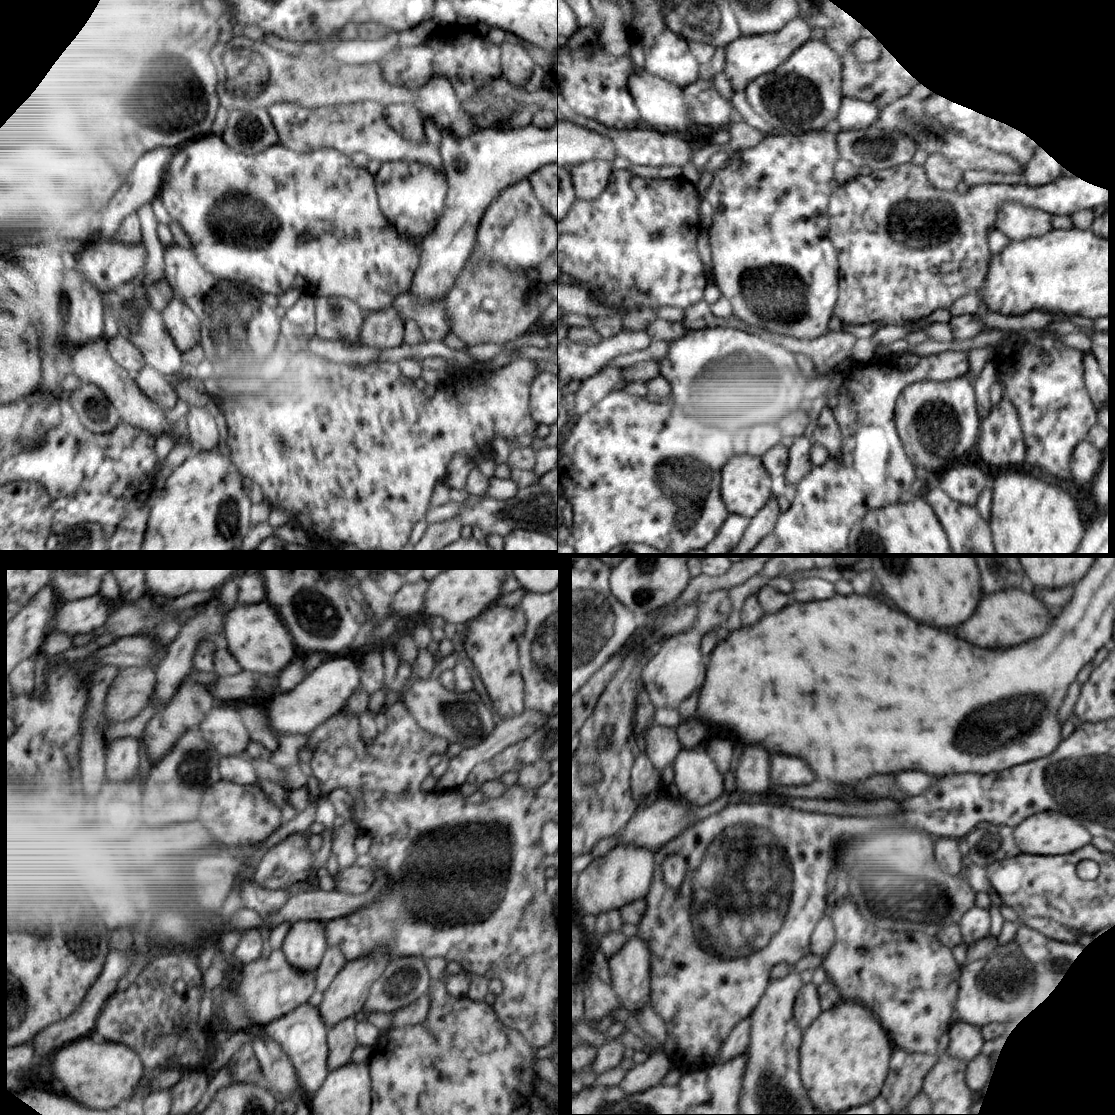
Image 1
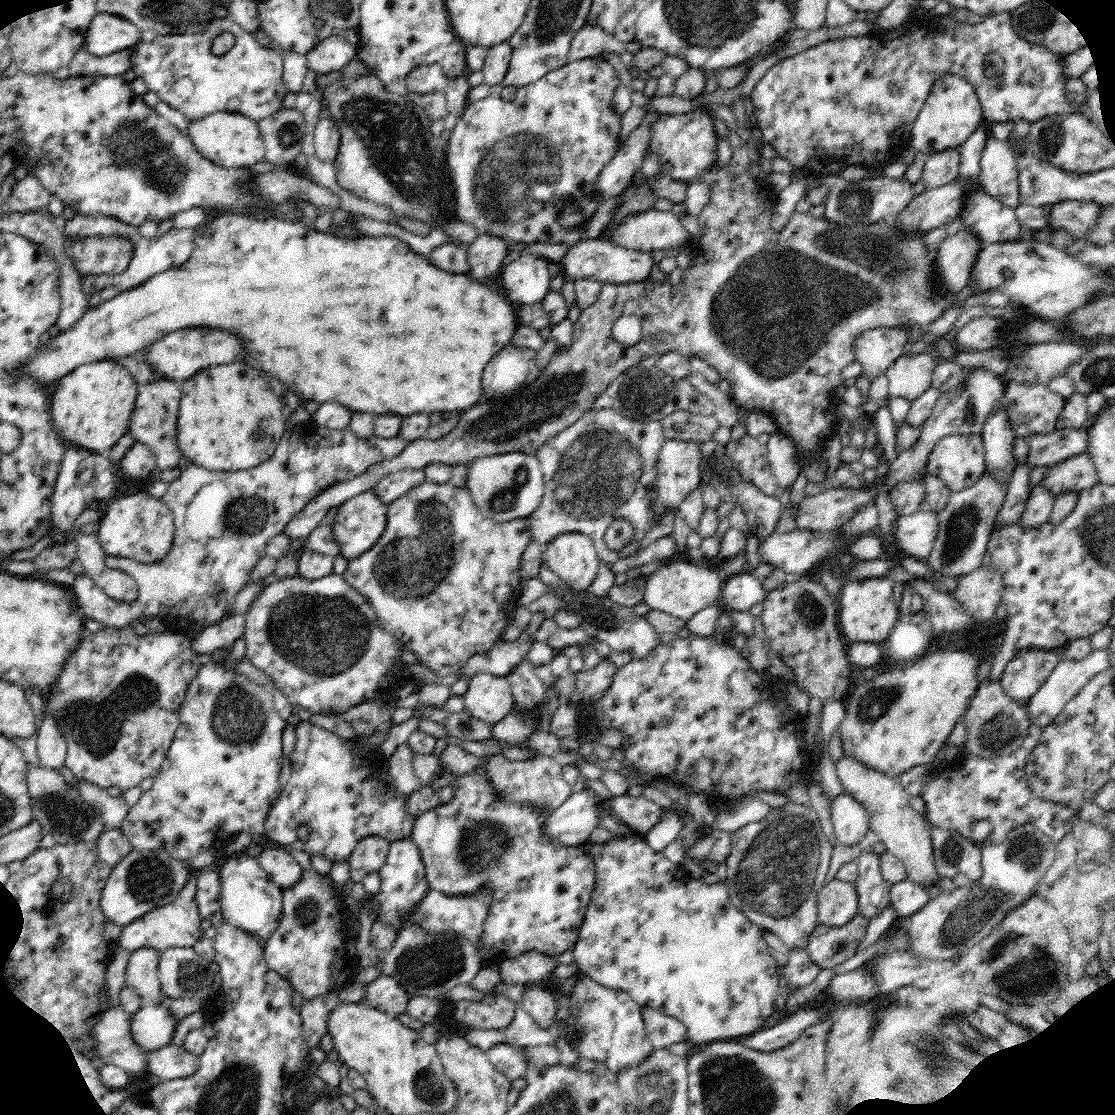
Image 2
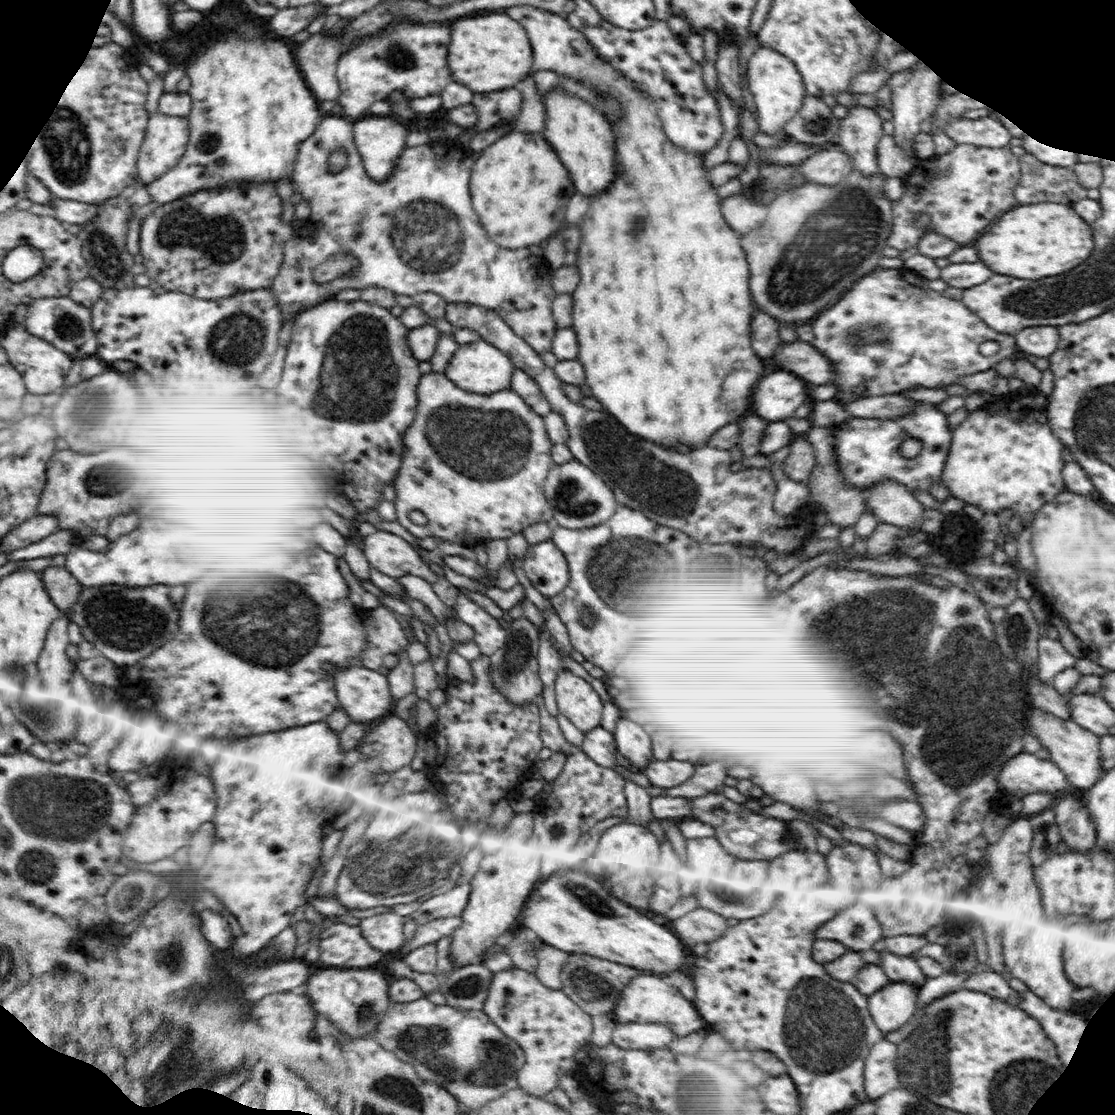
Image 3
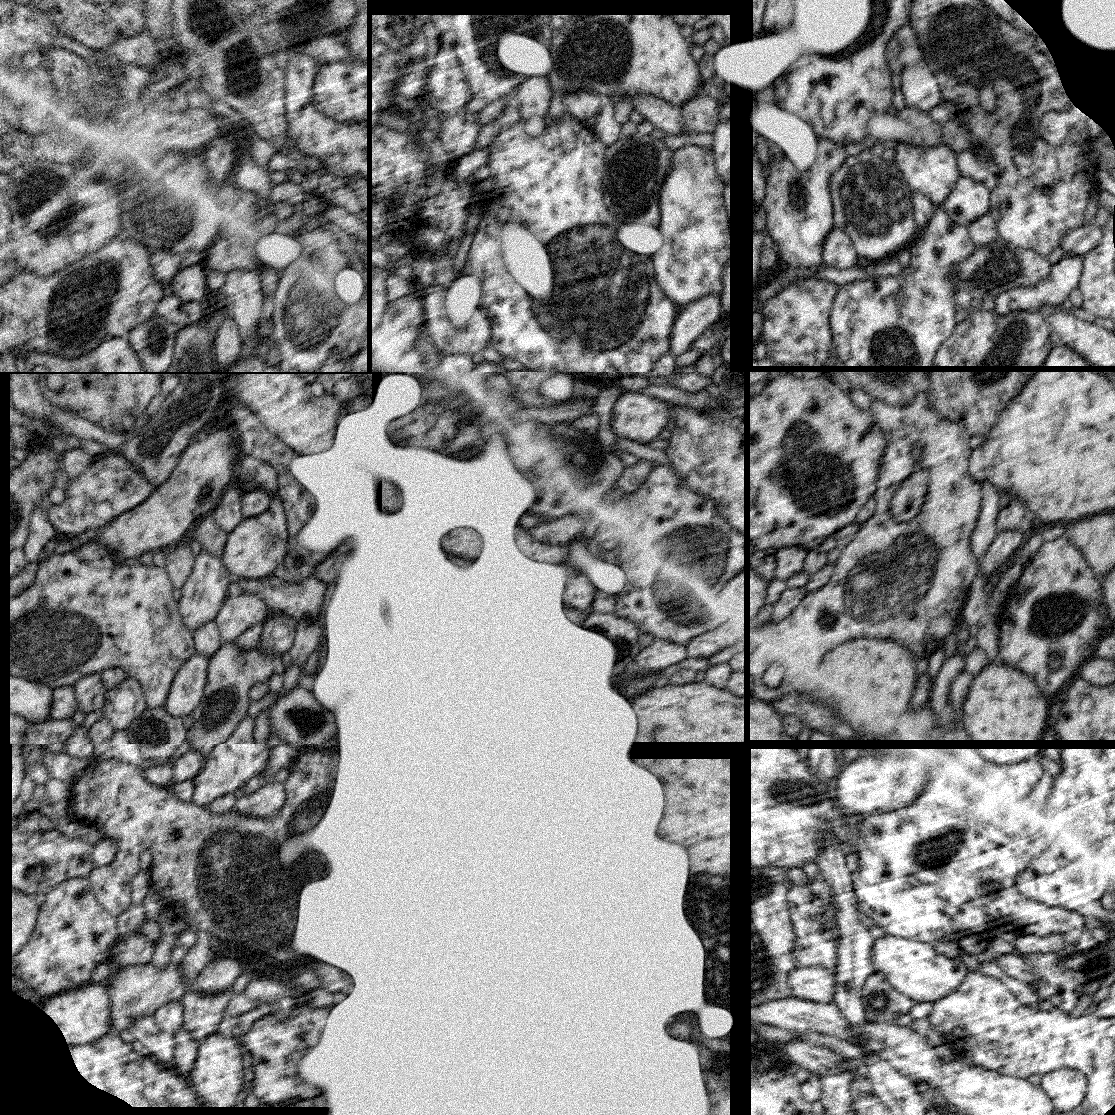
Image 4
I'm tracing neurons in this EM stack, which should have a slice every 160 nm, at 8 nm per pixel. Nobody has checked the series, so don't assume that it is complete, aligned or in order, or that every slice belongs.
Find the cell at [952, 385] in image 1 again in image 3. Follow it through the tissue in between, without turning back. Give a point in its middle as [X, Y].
[381, 141]

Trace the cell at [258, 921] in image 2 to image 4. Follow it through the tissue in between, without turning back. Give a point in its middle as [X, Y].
[872, 198]

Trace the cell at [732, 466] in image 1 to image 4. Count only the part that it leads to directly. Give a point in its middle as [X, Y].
[738, 605]

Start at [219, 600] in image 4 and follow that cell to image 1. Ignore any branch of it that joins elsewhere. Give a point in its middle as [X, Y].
[172, 790]

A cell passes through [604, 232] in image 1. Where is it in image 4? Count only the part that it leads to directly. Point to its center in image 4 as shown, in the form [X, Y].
[797, 328]

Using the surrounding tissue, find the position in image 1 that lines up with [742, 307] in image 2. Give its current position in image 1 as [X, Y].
[482, 869]

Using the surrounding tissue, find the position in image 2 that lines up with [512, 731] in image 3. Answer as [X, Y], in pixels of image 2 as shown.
[699, 676]

